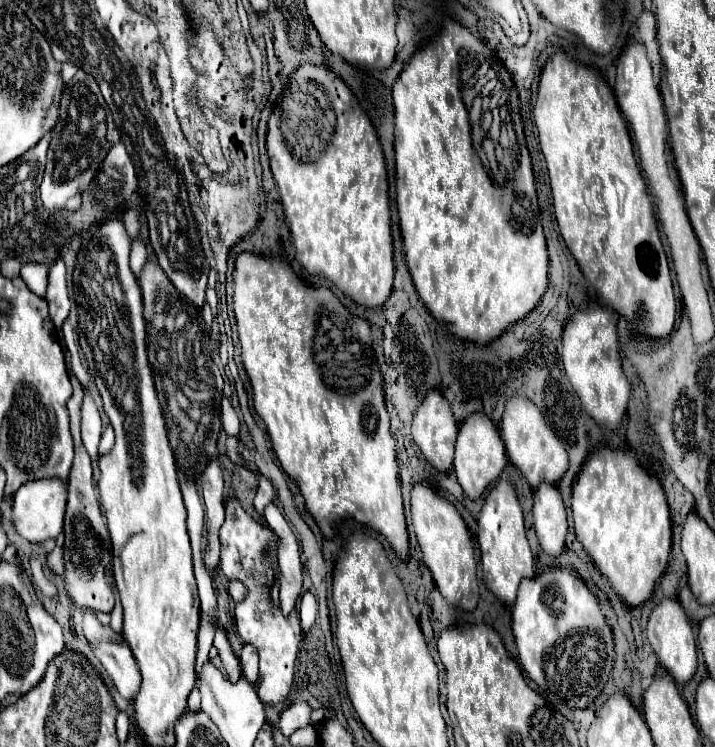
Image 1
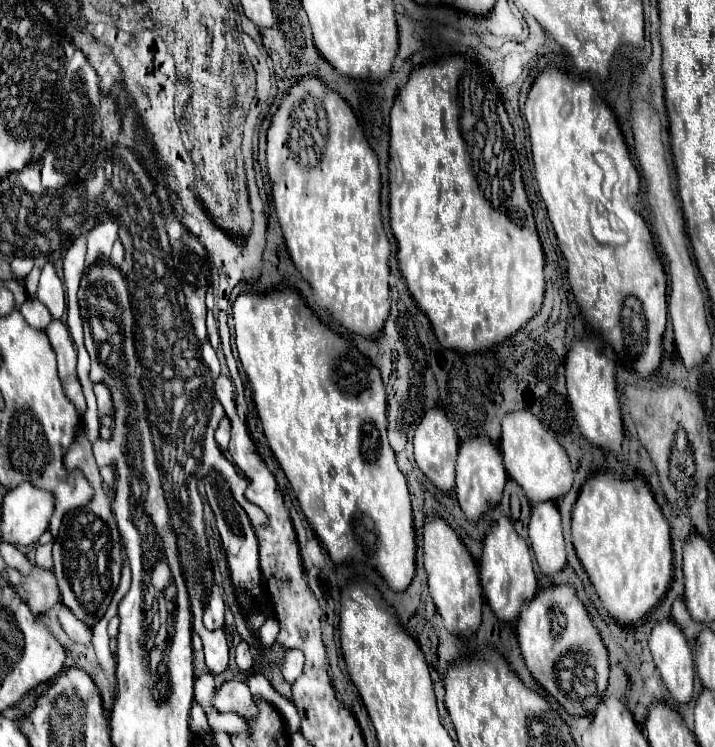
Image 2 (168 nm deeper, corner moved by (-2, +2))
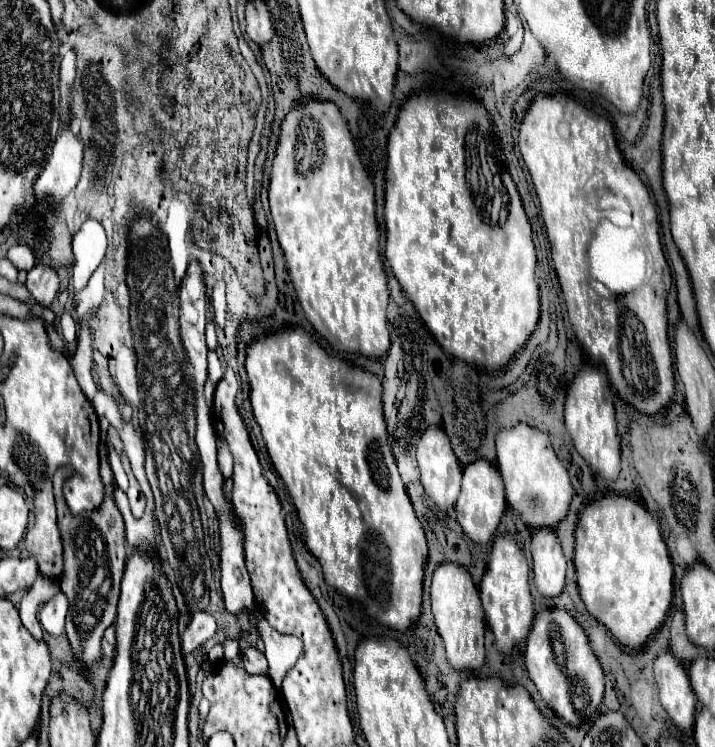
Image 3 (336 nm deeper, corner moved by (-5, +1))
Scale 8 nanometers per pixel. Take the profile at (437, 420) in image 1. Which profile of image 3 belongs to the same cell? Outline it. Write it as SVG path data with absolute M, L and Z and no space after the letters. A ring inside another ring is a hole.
M429 426L429 430L423 432L423 436L417 442L417 462L419 462L419 470L421 470L421 484L427 492L427 496L443 512L453 508L459 498L459 490L461 490L461 464L457 462L451 442L449 442L445 430L441 430L441 426Z

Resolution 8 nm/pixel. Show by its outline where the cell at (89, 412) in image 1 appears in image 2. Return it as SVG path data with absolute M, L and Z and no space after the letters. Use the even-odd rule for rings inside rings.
M50 321L48 327L44 329L58 361L58 371L64 381L64 389L68 391L68 397L74 401L76 409L80 409L80 415L86 411L86 399L82 393L82 385L76 377L76 349L72 343L72 337L62 321Z

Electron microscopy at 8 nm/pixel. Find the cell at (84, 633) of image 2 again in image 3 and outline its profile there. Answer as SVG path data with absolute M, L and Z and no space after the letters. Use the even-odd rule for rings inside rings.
M57 594L51 602L43 604L41 612L39 612L39 620L41 620L43 628L53 636L63 636L67 610L69 610L69 602L63 594Z

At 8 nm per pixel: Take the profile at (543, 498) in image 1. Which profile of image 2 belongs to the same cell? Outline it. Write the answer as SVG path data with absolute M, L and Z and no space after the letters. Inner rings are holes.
M538 503L532 507L528 523L530 543L536 563L544 575L554 575L566 567L566 547L556 503Z

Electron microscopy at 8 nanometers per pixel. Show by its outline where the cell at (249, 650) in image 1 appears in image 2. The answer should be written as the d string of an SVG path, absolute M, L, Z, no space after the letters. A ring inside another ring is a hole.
M242 641L238 647L236 647L236 663L242 671L250 671L252 665L254 665L254 659L252 659L252 649L246 641Z

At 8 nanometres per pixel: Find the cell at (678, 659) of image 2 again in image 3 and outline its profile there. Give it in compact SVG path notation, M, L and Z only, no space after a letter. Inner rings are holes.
M661 652L655 658L655 682L659 686L659 700L679 730L691 730L695 722L695 694L689 686L685 666L671 654Z

